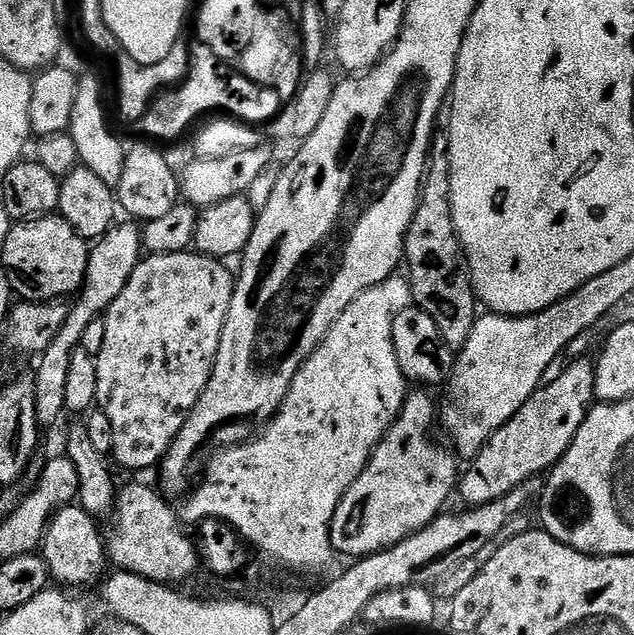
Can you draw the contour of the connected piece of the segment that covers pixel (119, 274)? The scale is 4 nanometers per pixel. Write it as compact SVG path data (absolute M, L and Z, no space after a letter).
M114 224L104 238L90 249L85 284L76 295L77 303L72 303L59 336L55 336L53 343L36 359L37 371L32 371L31 377L35 384L35 416L38 427L53 426L60 420L61 414L66 413L66 385L71 356L79 349L83 340L83 332L87 332L87 328L91 328L91 324L98 321L111 303L117 299L119 292L127 288L127 280L131 280L131 272L135 272L135 268L142 260L142 231L136 225L133 225L134 227L121 225Z

